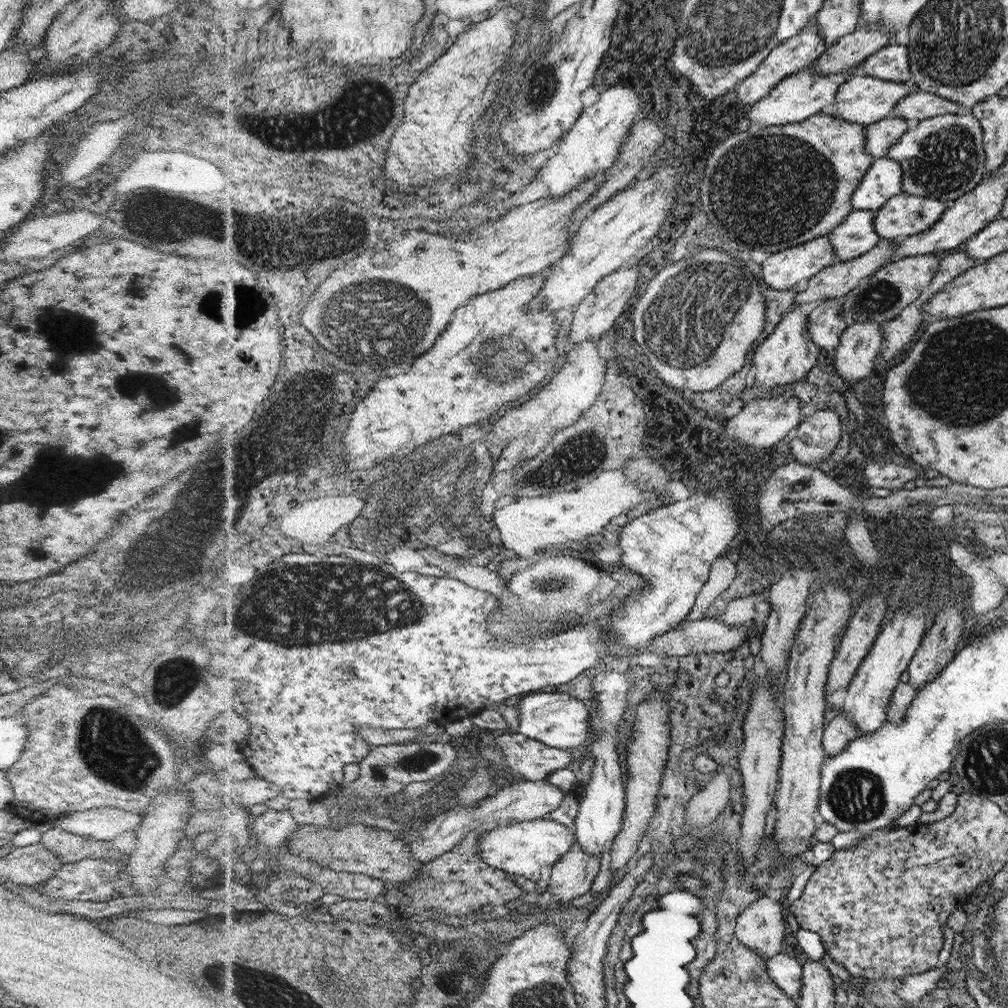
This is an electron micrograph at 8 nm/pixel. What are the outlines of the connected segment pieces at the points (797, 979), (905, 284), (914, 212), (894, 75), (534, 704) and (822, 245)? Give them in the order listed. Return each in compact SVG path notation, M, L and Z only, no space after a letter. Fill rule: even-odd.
M778 953L767 960L771 979L790 997L798 1001L803 988L802 966L787 953Z
M934 253L904 257L897 261L891 261L871 277L860 281L856 288L843 297L841 315L846 326L857 325L860 322L876 322L880 325L885 322L886 318L894 320L931 284L931 280L939 272L940 261Z
M902 192L875 213L875 229L882 240L900 240L930 229L949 204Z
M892 44L871 54L862 62L863 74L887 81L907 82L910 79L909 50L906 46Z
M545 689L521 696L513 704L517 705L520 712L520 728L517 733L530 739L542 740L548 746L556 746L562 750L572 750L585 745L594 736L585 702L580 702L569 694Z
M830 234L794 249L772 253L762 265L762 281L774 290L797 288L833 264Z

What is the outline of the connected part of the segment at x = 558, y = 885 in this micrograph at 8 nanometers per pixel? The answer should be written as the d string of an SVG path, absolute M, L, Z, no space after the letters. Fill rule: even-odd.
M575 840L569 852L553 866L546 900L552 906L559 907L561 902L566 903L588 893L594 878L600 872L601 861L604 860L598 855L584 852Z

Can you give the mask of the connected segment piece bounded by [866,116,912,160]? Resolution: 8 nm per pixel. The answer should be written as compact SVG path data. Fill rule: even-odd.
M894 116L866 125L867 150L874 160L886 157L891 146L899 141L911 125L908 121Z

